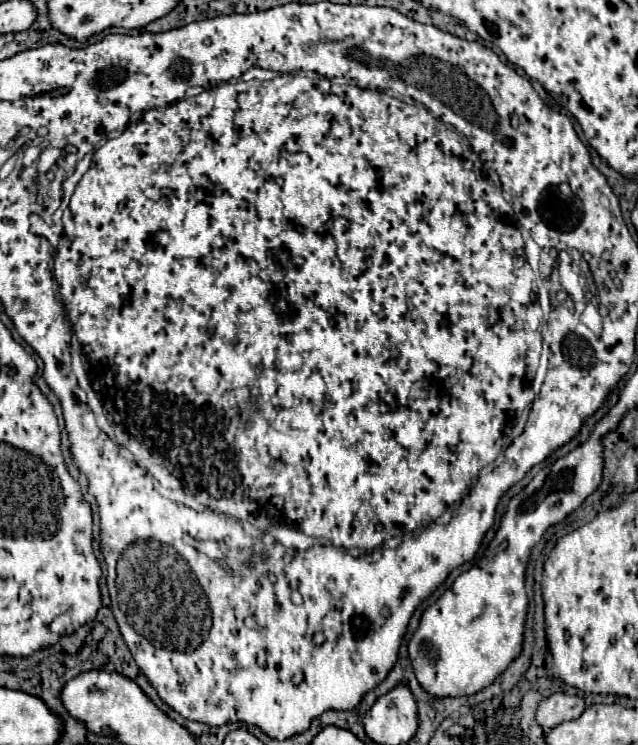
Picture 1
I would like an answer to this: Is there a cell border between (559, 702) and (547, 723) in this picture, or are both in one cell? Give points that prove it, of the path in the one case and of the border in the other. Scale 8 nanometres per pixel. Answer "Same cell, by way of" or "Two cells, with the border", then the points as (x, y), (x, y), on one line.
Same cell, by way of (556, 714)

